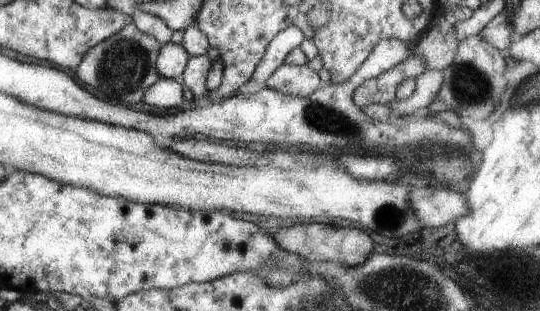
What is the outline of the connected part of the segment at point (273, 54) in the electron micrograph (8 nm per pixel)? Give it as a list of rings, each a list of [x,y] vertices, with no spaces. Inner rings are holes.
[[[288,26],[281,30],[277,37],[267,45],[261,60],[256,64],[253,76],[247,80],[245,86],[241,86],[241,92],[247,92],[246,94],[250,95],[265,88],[267,78],[284,62],[285,56],[301,44],[303,38],[301,30],[294,26]]]

